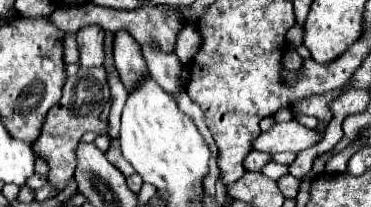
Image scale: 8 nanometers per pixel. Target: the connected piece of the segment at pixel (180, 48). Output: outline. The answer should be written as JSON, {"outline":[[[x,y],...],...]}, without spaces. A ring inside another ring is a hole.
{"outline":[[[186,24],[186,26],[178,32],[178,36],[176,36],[174,52],[176,52],[176,56],[178,56],[184,64],[188,64],[188,62],[194,58],[196,50],[200,48],[200,42],[202,42],[202,38],[200,38],[196,26],[194,26],[194,24]]]}

